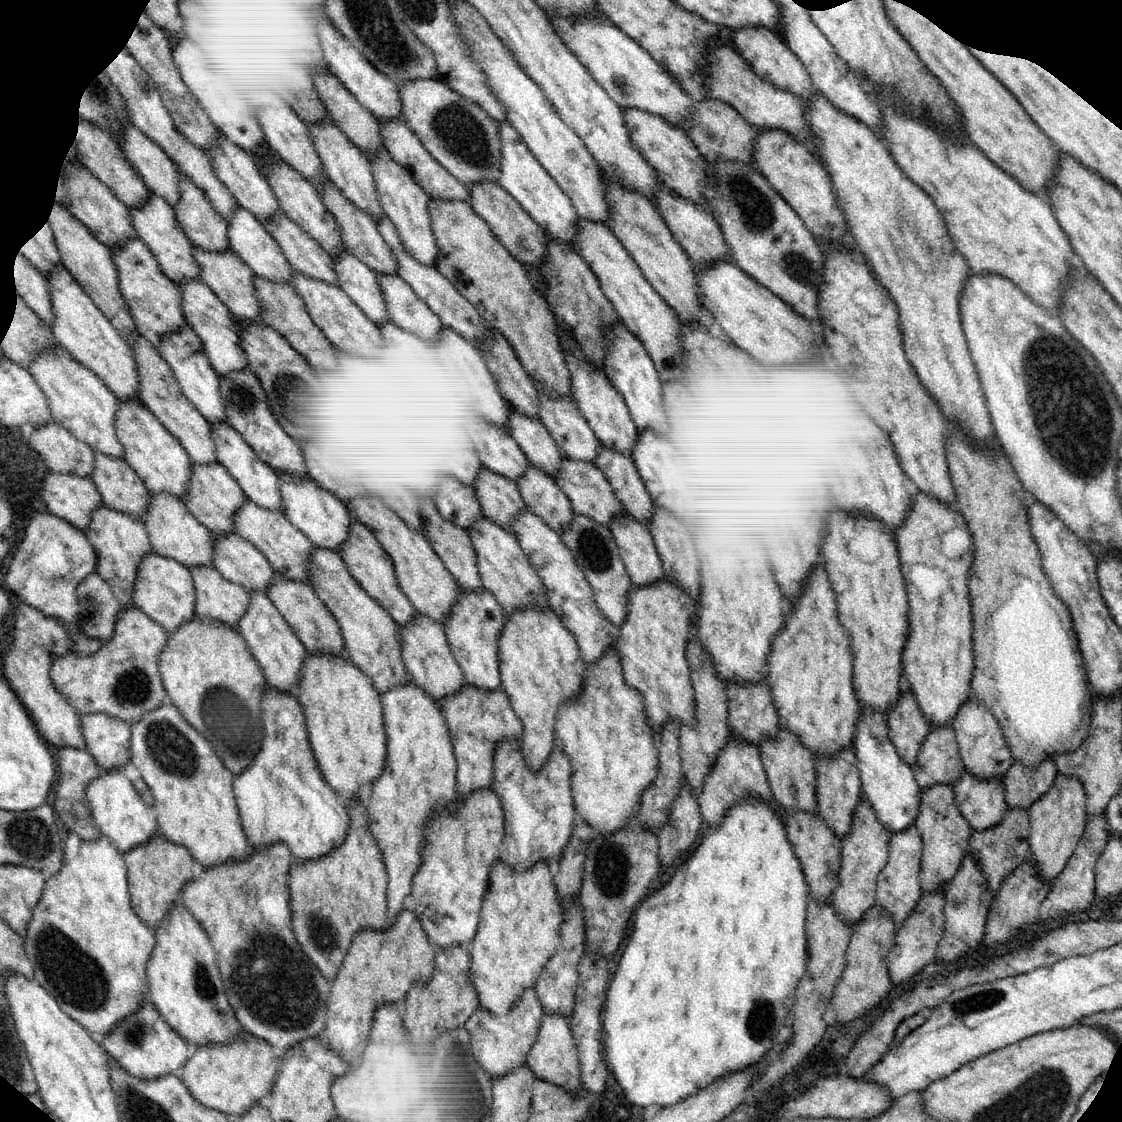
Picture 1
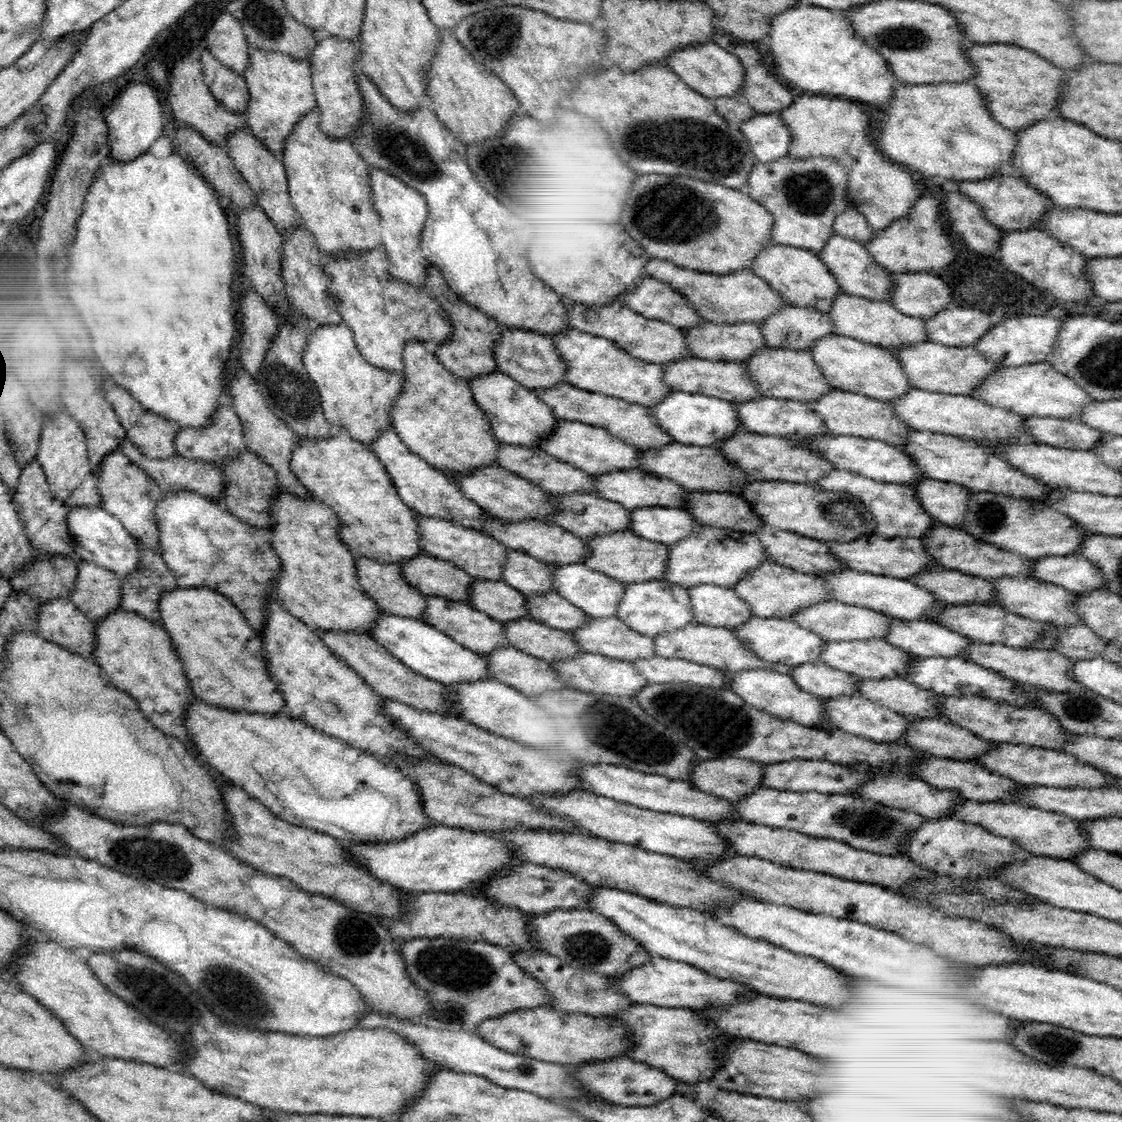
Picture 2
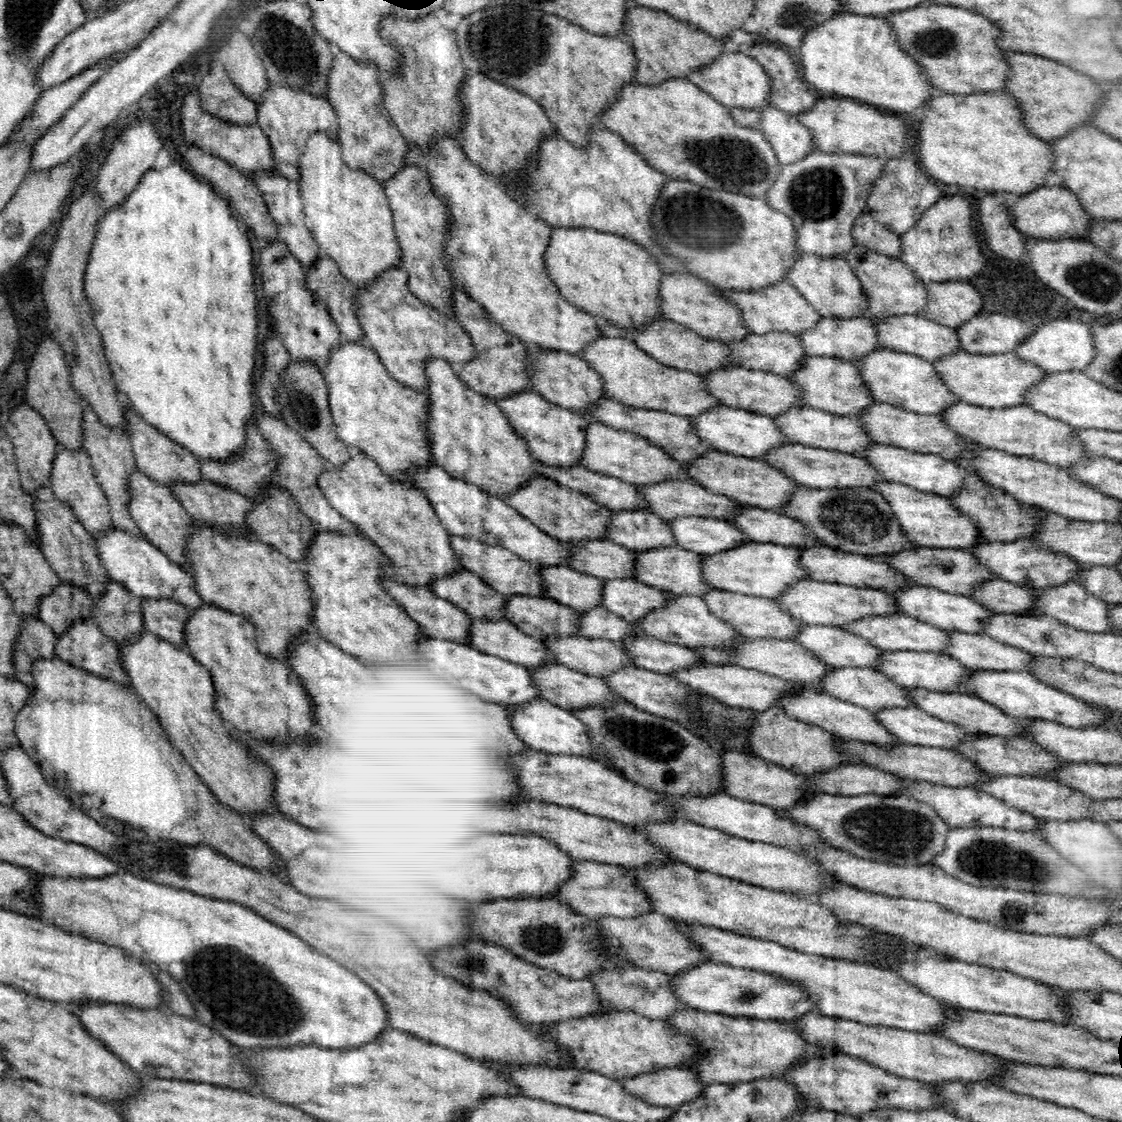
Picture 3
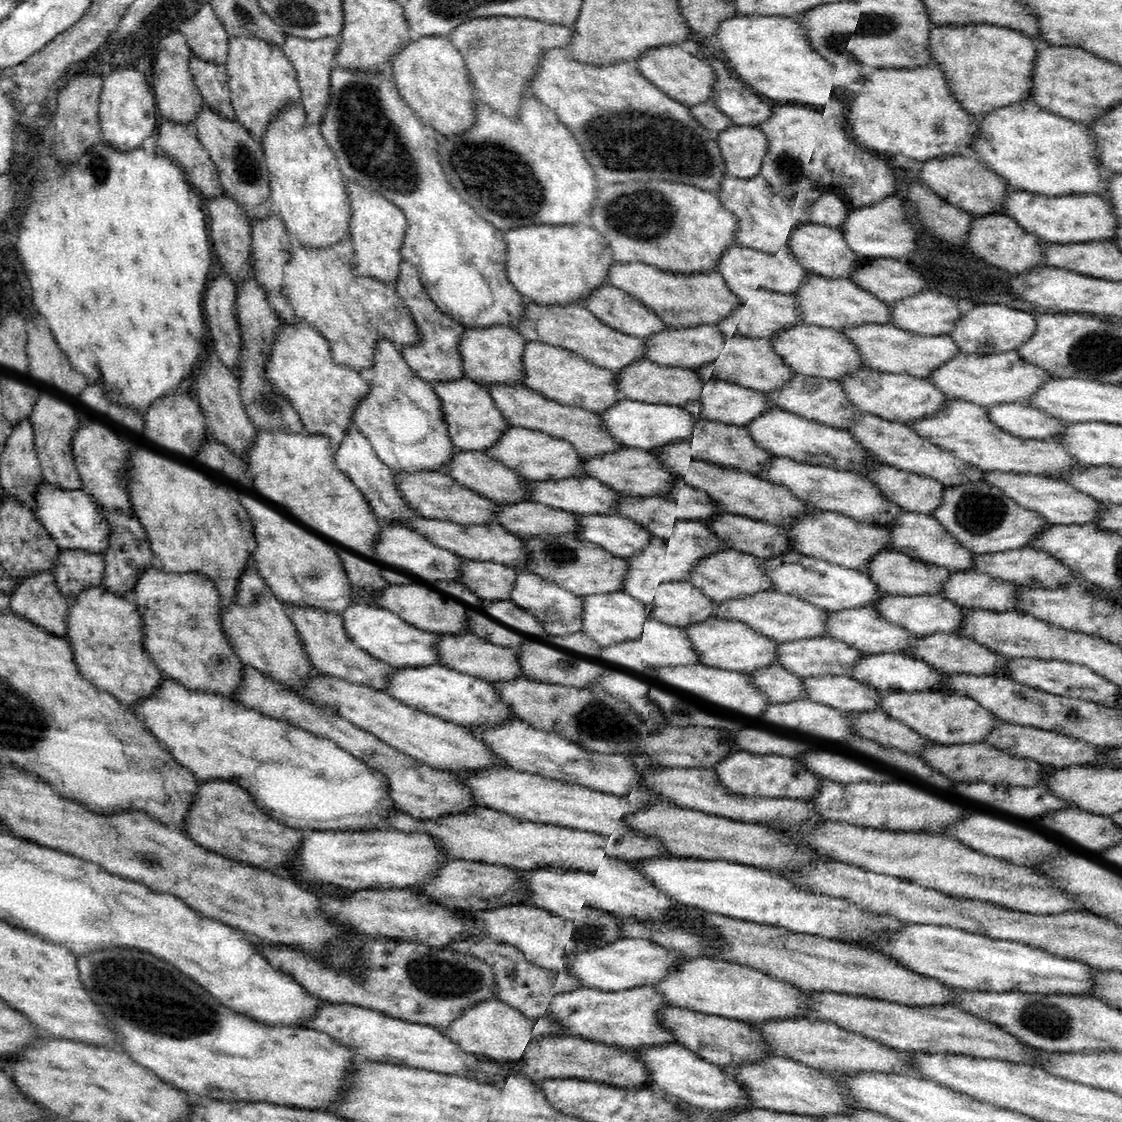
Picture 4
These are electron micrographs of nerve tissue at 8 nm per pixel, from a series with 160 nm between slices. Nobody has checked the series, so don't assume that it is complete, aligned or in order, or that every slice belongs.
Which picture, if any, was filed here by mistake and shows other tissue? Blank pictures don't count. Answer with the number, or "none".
none

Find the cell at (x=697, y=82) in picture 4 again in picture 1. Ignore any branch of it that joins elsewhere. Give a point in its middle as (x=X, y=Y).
(x=118, y=811)

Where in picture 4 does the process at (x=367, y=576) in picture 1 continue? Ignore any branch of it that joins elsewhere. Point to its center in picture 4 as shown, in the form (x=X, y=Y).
(x=522, y=407)

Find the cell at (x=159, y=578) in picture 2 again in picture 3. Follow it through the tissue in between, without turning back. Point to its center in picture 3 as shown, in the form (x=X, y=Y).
(x=166, y=618)

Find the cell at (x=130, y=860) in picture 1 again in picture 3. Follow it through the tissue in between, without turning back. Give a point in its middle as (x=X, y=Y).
(x=667, y=49)

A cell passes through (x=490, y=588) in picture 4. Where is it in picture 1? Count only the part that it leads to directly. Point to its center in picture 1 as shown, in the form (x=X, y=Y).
(x=541, y=495)

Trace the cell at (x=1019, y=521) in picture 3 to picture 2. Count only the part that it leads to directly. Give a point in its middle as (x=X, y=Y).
(x=947, y=502)

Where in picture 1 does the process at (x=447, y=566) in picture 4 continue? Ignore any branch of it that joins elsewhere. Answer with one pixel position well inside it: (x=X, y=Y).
(x=594, y=551)

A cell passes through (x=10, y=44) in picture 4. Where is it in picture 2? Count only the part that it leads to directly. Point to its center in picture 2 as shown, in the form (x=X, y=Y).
(x=76, y=2)

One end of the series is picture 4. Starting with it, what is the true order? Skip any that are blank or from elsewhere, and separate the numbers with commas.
4, 2, 3, 1

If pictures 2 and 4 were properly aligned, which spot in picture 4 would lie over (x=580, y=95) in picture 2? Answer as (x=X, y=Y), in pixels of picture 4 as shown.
(x=575, y=109)

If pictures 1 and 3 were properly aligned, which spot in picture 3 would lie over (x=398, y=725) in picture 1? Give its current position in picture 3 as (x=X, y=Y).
(x=589, y=331)

